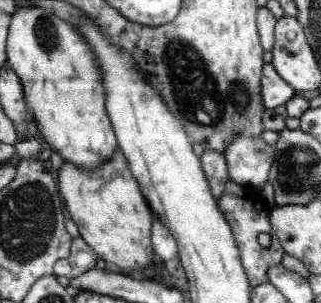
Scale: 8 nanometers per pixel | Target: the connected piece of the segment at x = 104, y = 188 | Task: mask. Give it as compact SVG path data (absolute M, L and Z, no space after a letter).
M120 148L112 158L100 163L94 171L82 171L76 165L64 161L58 172L58 186L72 221L78 226L82 238L98 259L108 265L116 265L120 273L133 271L130 276L139 277L139 271L152 264L150 228L153 228L152 212L141 190L141 185L130 170L129 162Z

